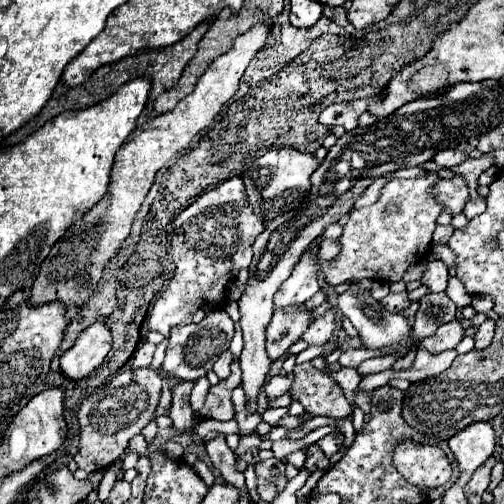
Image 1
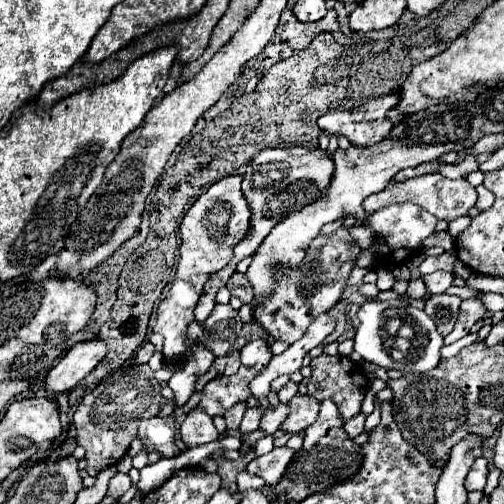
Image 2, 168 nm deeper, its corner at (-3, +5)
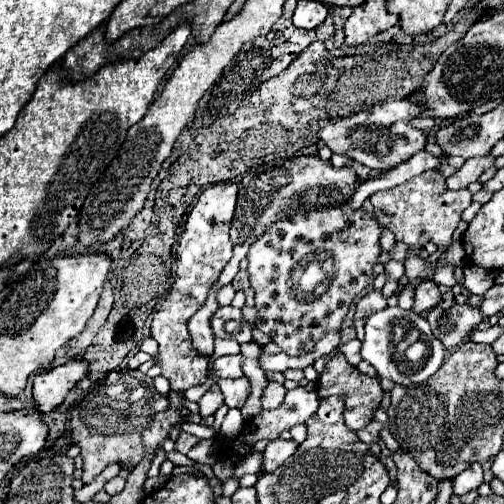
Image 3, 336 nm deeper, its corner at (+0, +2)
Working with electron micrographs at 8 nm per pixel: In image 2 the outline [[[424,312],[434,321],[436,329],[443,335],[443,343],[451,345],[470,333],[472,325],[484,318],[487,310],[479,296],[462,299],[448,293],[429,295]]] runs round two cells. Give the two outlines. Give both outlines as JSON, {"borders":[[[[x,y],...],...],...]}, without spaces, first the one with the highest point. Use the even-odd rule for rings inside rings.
{"borders":[[[[441,293],[429,295],[425,302],[424,312],[434,321],[438,333],[446,337],[457,323],[462,299],[456,295]]],[[[479,296],[463,301],[453,331],[446,337],[443,337],[444,346],[451,345],[455,341],[462,339],[464,335],[468,335],[472,325],[484,318],[486,310]]]]}

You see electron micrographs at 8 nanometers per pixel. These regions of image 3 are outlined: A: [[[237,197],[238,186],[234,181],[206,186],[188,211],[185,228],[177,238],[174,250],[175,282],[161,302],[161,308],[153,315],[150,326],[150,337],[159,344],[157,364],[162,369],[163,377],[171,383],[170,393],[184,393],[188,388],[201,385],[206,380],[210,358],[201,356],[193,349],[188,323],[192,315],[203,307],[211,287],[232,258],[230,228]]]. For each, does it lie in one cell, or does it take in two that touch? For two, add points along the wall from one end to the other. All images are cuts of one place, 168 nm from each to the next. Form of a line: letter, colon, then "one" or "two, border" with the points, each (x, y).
A: one

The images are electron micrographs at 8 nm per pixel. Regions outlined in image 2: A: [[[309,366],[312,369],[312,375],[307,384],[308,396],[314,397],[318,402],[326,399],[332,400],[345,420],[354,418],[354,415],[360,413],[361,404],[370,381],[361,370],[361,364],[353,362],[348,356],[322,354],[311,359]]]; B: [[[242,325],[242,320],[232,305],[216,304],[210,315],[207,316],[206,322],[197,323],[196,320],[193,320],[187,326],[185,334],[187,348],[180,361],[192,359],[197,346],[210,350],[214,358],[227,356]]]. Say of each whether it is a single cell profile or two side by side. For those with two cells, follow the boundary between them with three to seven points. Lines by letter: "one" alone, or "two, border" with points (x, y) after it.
A: one
B: one

